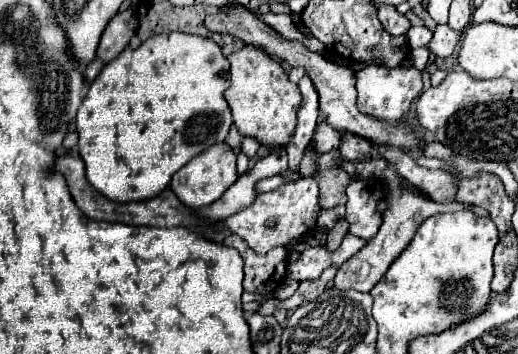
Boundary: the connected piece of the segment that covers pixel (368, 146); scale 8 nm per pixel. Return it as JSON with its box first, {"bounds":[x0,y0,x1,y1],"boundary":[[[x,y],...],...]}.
{"bounds":[340,132,374,162],"boundary":[[[342,132],[342,142],[340,142],[340,154],[344,160],[350,160],[350,162],[356,162],[364,156],[368,156],[372,152],[374,144],[368,142],[366,138],[362,136],[356,136],[356,134],[344,134]]]}

